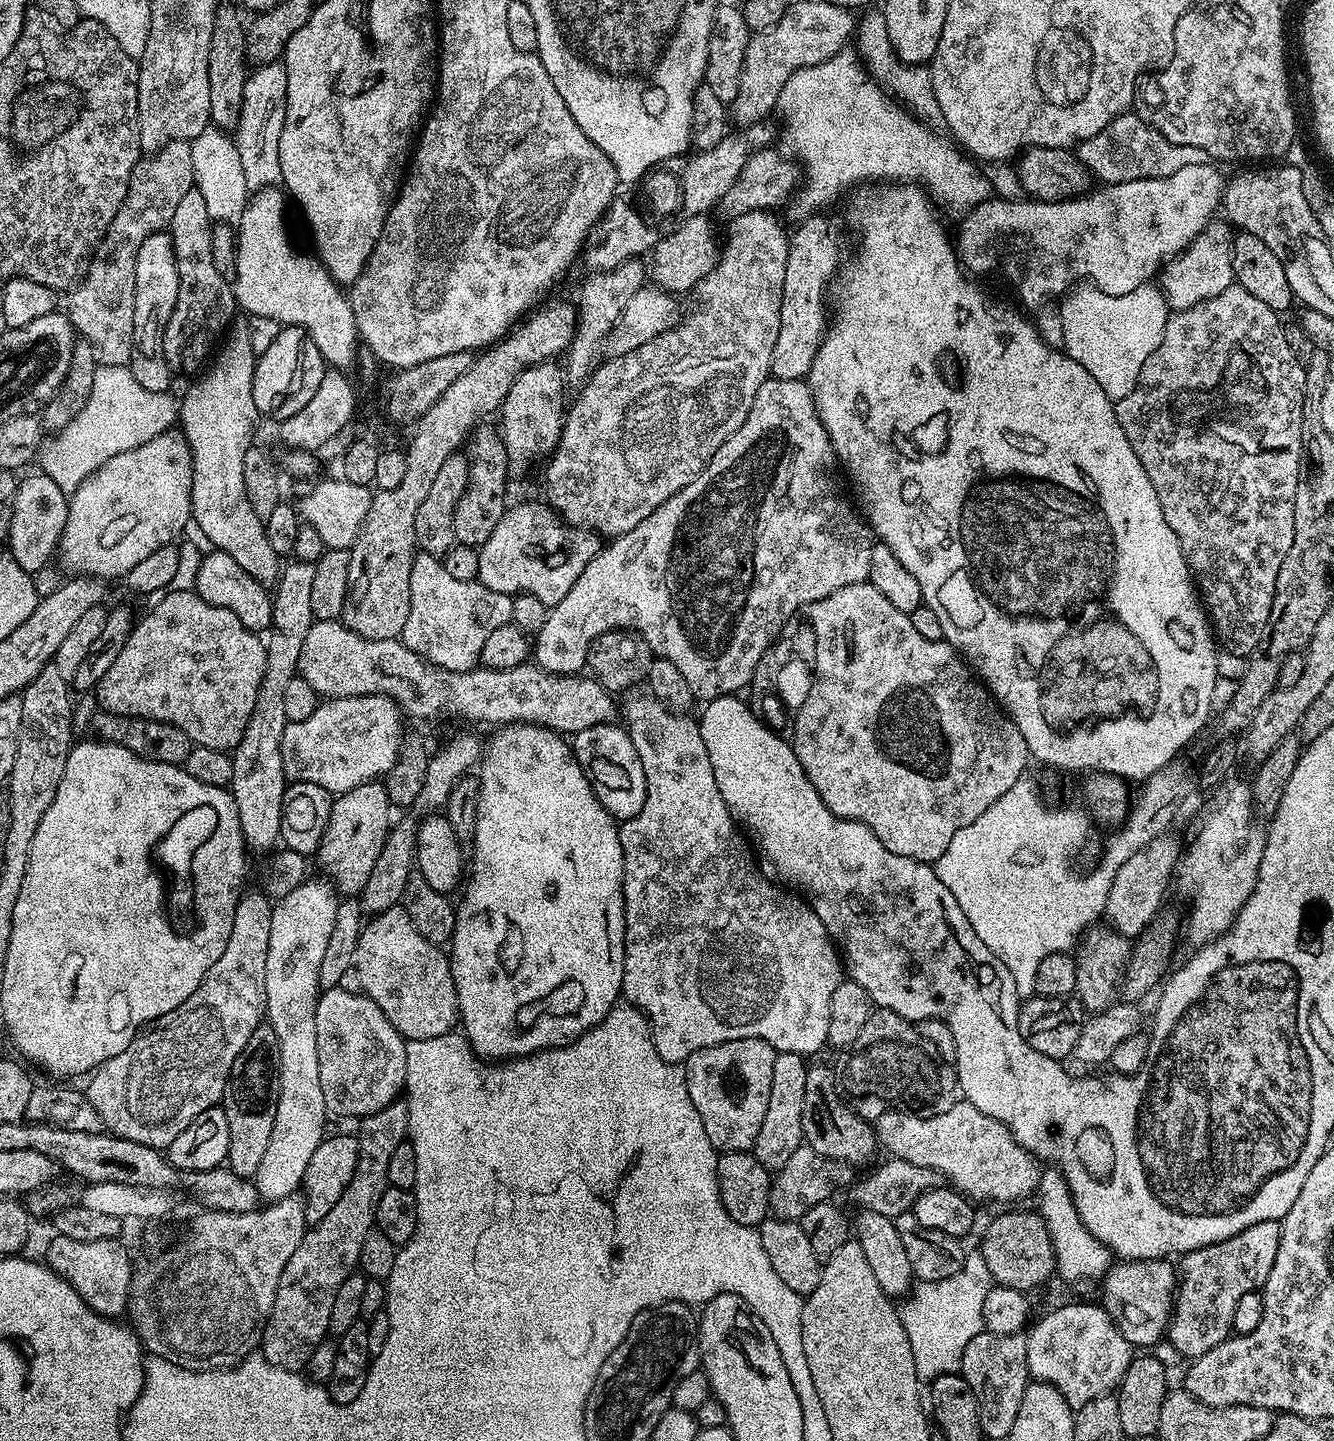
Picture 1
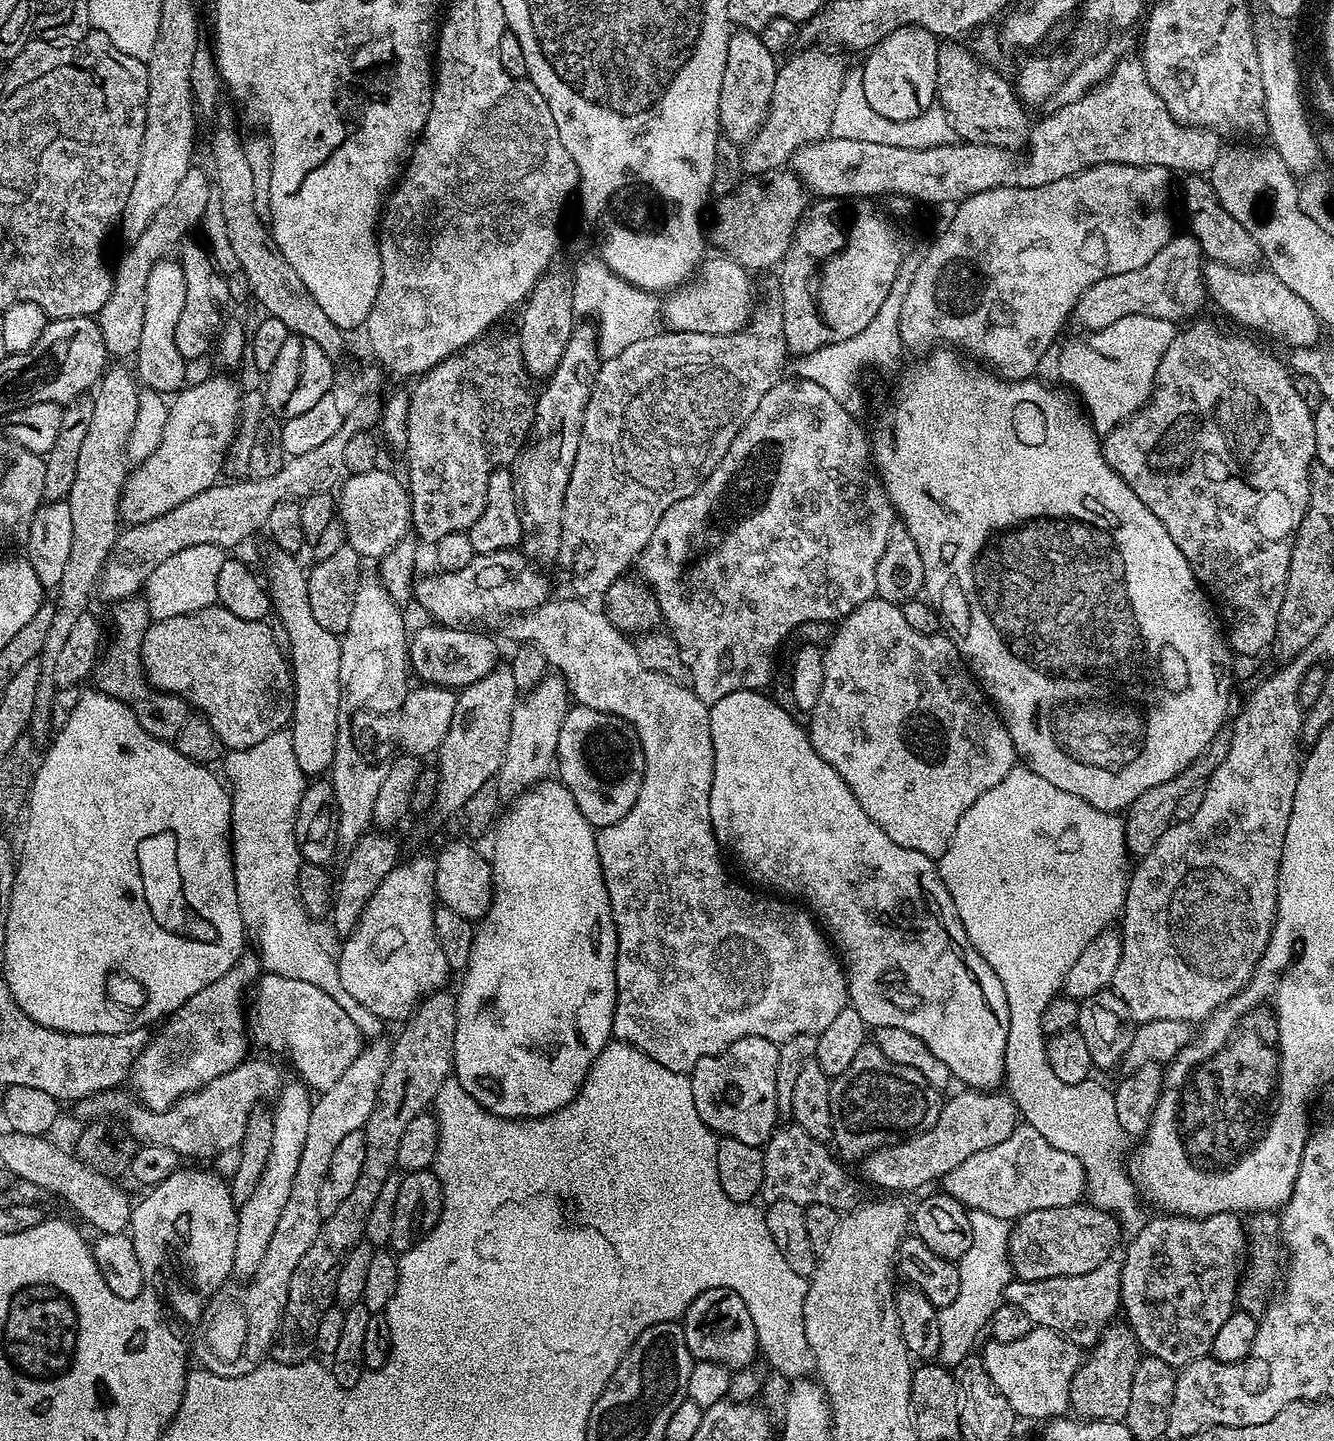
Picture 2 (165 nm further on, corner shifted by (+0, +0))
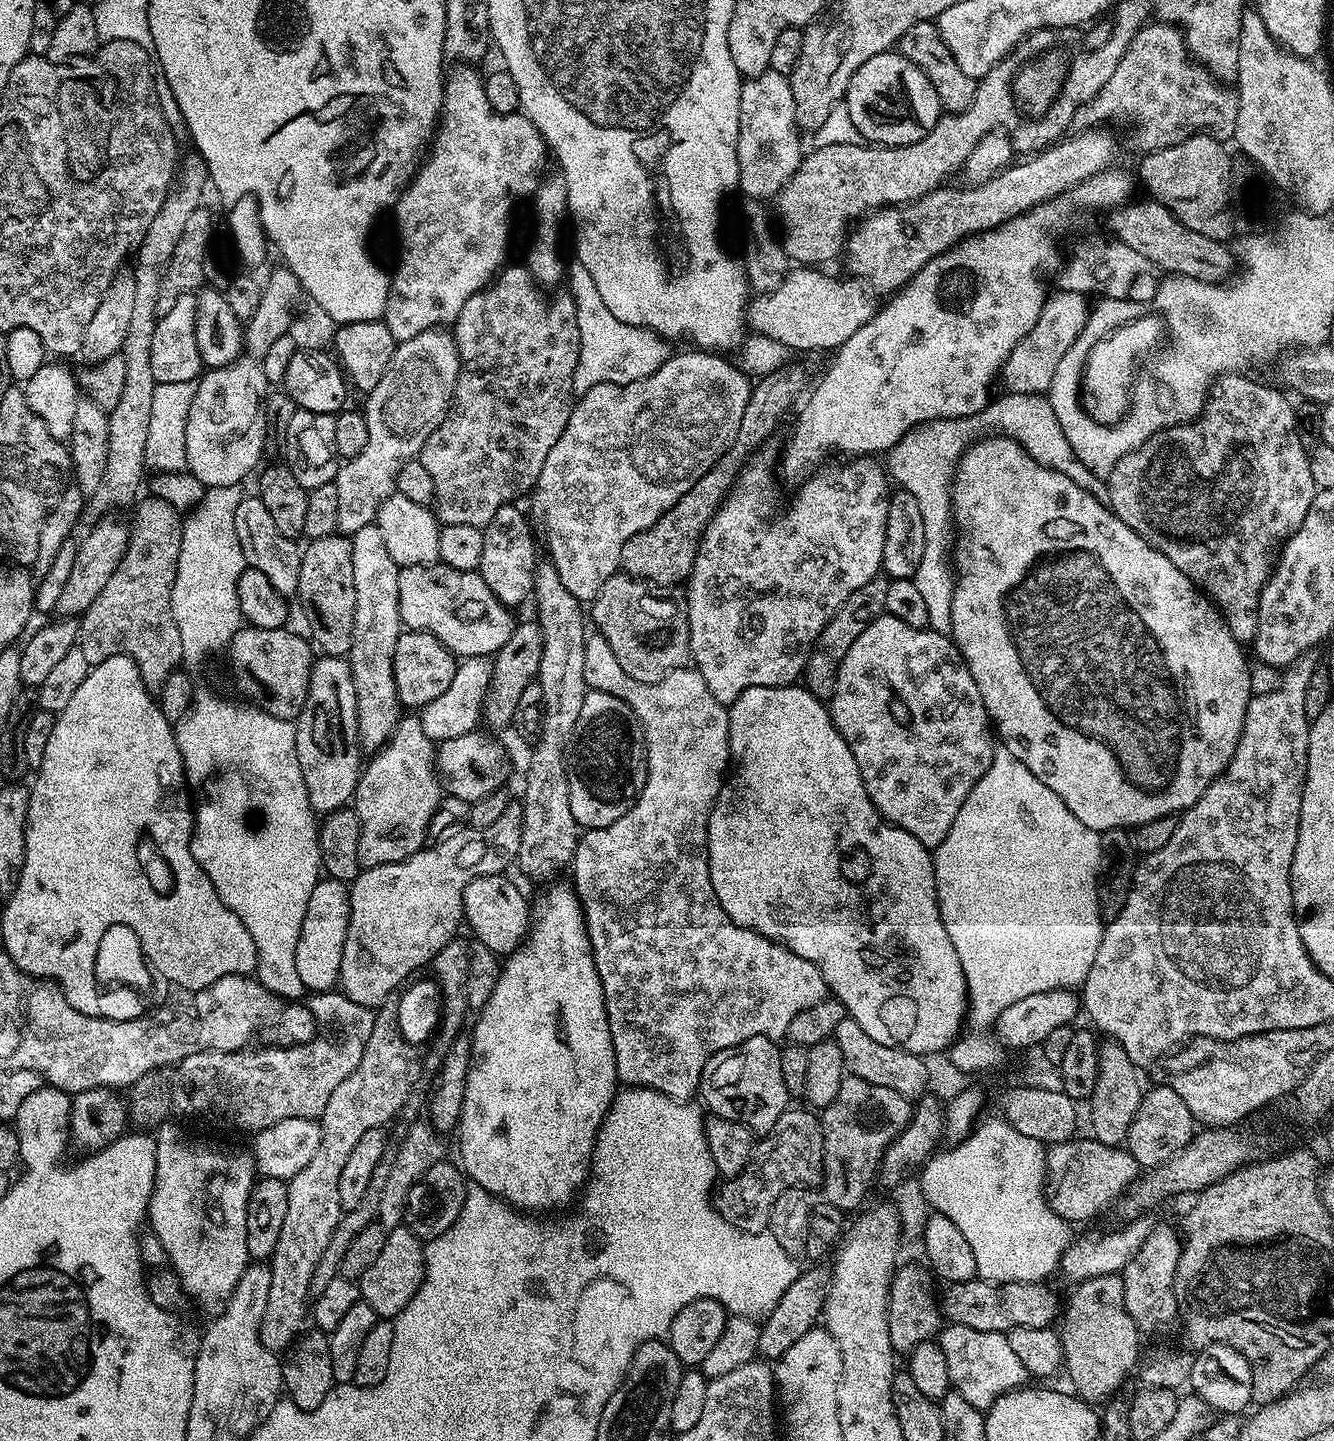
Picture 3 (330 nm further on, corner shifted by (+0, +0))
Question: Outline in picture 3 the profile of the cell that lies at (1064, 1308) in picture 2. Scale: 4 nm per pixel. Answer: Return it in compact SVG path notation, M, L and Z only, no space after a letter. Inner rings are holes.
M973 1278L964 1284L948 1284L942 1292L942 1316L945 1321L953 1324L965 1324L974 1330L987 1332L1010 1333L1015 1328L1046 1328L1055 1325L1062 1312L1062 1300L1056 1297L1052 1288L1047 1288L1047 1283L1027 1284L1026 1282L999 1282Z

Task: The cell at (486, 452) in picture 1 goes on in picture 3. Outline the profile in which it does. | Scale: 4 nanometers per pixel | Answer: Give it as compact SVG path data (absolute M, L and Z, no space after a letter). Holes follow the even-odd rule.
M515 503L502 506L494 518L484 530L484 541L482 542L482 562L479 566L480 577L490 586L492 593L502 603L515 606L524 599L532 596L534 586L534 574L538 557L536 557L536 540L532 537L532 528L524 517L524 512Z

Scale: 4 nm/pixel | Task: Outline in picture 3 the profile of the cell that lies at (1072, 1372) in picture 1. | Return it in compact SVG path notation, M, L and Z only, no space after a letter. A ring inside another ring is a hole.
M949 1323L941 1331L938 1343L942 1354L946 1354L951 1387L975 1408L991 1408L999 1396L1015 1391L1029 1379L1026 1366L1022 1366L1018 1354L1010 1350L1010 1342L1005 1333L974 1330L965 1324Z

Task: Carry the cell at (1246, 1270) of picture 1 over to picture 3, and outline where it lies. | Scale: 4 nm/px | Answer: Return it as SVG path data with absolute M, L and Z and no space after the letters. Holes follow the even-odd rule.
M1153 1227L1146 1242L1134 1254L1134 1258L1126 1265L1122 1273L1124 1281L1124 1305L1134 1318L1141 1333L1164 1332L1178 1320L1176 1295L1172 1292L1172 1279L1176 1276L1176 1267L1180 1261L1181 1237L1172 1228Z

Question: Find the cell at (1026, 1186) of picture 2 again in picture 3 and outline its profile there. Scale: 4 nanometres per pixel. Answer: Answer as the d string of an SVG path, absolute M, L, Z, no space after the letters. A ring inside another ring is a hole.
M1073 1138L1047 1149L1046 1192L1052 1209L1063 1220L1092 1220L1099 1212L1115 1205L1128 1186L1141 1175L1142 1169L1123 1147L1111 1148L1091 1138Z

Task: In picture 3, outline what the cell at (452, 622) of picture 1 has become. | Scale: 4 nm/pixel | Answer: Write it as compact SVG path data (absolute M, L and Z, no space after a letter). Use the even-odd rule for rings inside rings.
M598 634L589 635L584 641L584 677L591 691L614 694L614 698L630 706L630 710L642 726L644 747L648 750L648 777L634 806L630 806L630 810L626 810L626 814L622 814L618 822L610 822L610 826L587 829L576 841L576 852L572 855L570 865L570 873L572 872L570 884L584 912L584 925L590 938L594 966L598 970L598 978L602 982L604 991L606 1014L614 1042L616 1074L625 1085L633 1088L653 1088L670 1098L688 1102L697 1095L702 1070L710 1057L727 1048L738 1046L755 1036L787 1037L788 1027L794 1014L802 1014L802 1010L810 1010L810 1006L818 1006L818 1002L822 1002L829 995L829 990L818 966L814 966L814 962L806 958L798 958L798 954L791 952L784 944L767 940L753 928L738 926L728 917L726 910L722 910L714 894L714 886L710 882L708 869L708 819L716 796L720 793L720 787L724 785L726 773L729 771L730 757L728 754L728 708L717 702L714 694L710 694L710 690L706 687L706 678L702 678L702 674L696 671L695 667L689 666L666 674L653 684L638 682L630 678L626 670L622 670L618 658L614 658L614 650L610 650L610 642L606 642L606 638Z

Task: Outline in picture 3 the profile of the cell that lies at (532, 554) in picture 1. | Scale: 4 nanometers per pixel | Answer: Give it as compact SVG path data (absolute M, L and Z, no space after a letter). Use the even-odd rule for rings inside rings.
M439 562L400 568L398 610L405 629L434 634L457 658L492 658L506 645L514 627L509 605L492 593L479 571L459 572Z

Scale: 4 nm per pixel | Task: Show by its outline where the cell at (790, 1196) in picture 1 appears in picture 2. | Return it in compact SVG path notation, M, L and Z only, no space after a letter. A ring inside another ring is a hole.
M960 1090L953 1100L943 1101L938 1122L930 1130L919 1132L896 1144L885 1144L874 1150L862 1161L864 1172L872 1184L889 1188L889 1193L916 1192L927 1186L931 1180L943 1181L954 1166L962 1166L970 1154L978 1154L1006 1142L1018 1127L1016 1104L1011 1096L1000 1090Z

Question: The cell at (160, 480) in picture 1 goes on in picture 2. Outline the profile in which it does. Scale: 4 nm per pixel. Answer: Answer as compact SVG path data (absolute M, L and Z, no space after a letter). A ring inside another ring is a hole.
M213 374L208 381L199 383L198 385L185 386L171 397L168 406L168 417L166 418L166 430L162 430L162 442L158 442L158 450L154 450L154 454L150 454L150 458L139 461L129 471L128 480L124 484L124 489L120 491L120 519L128 524L141 524L142 522L150 522L154 518L158 518L162 514L166 514L170 510L174 510L174 506L182 506L182 502L186 502L190 498L194 498L194 494L202 494L202 490L211 488L213 484L221 479L224 472L224 462L228 459L228 450L232 446L233 440L236 439L237 431L240 427L240 402L242 399L242 388L239 388L232 380L220 376L224 374Z

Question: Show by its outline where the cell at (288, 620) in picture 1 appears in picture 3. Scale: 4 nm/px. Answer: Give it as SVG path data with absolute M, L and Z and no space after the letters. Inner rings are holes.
M431 328L397 343L378 382L367 389L368 401L362 405L366 418L366 447L362 454L343 461L336 470L337 533L351 538L356 531L375 521L382 502L396 492L398 470L417 459L426 438L442 426L452 405L459 373L460 355L451 331Z

